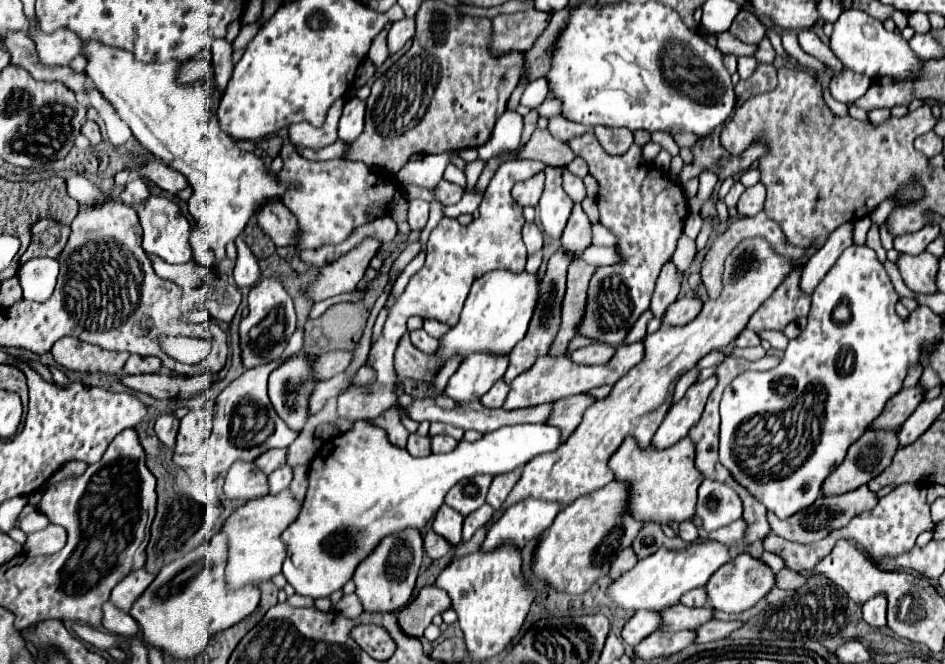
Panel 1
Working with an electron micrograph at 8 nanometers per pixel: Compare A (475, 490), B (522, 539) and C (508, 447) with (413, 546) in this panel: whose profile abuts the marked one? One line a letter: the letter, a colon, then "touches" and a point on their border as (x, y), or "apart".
A: apart
B: apart
C: touches (378, 544)

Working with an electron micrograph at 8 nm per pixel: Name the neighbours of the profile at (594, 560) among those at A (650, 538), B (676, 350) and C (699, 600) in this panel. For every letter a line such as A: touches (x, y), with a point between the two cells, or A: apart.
A: touches (636, 535)
B: touches (589, 493)
C: apart

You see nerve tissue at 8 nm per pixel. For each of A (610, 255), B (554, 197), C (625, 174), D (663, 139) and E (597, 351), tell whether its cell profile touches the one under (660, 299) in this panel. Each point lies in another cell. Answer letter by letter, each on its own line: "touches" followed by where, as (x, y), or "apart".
A: apart
B: apart
C: touches (655, 282)
D: apart
E: apart

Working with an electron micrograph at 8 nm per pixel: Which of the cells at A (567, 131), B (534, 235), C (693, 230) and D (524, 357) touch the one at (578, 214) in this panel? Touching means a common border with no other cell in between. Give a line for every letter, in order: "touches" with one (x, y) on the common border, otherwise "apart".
A: apart
B: apart
C: apart
D: touches (566, 253)

